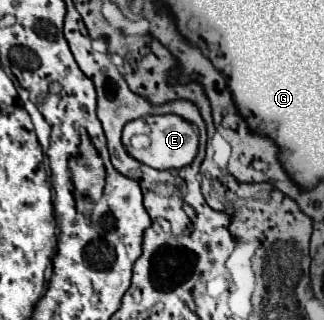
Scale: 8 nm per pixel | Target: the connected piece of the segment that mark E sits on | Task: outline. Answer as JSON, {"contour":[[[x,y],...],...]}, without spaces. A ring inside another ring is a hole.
{"contour":[[[175,113],[145,115],[145,117],[139,117],[131,123],[127,123],[123,129],[123,145],[129,151],[129,155],[153,169],[183,169],[183,167],[191,165],[193,159],[197,157],[197,143],[199,143],[199,135],[195,133],[195,127],[187,119],[183,119]],[[135,135],[147,135],[151,139],[151,145],[147,149],[131,147],[131,137],[135,137]]]}

